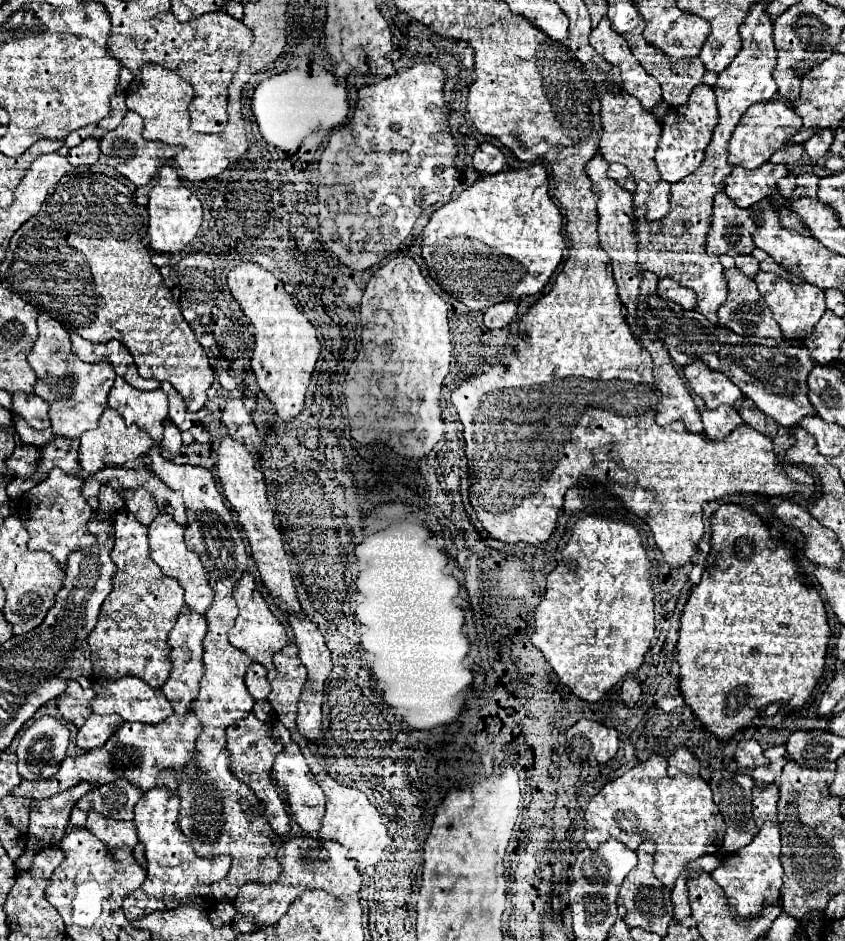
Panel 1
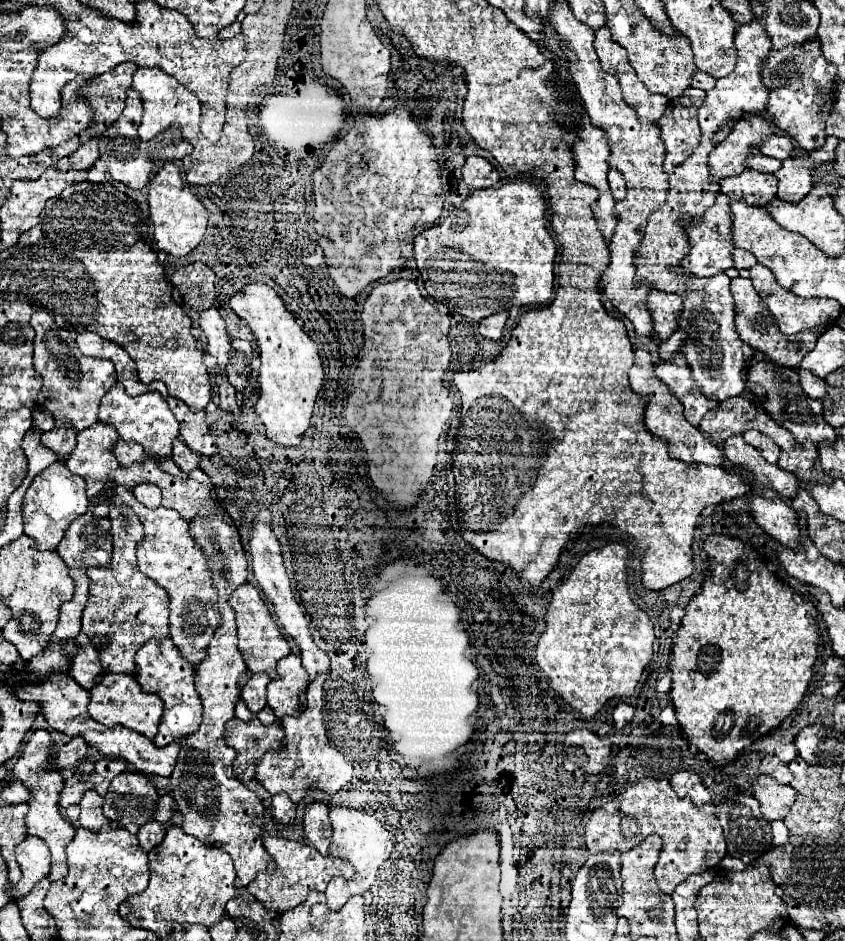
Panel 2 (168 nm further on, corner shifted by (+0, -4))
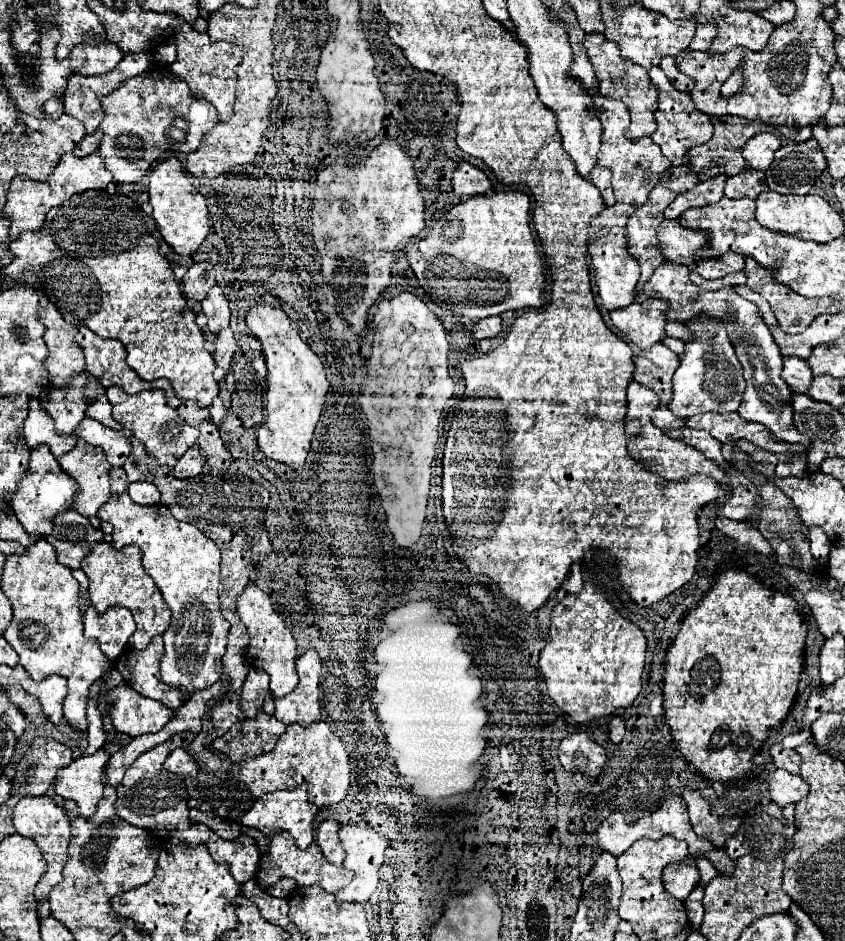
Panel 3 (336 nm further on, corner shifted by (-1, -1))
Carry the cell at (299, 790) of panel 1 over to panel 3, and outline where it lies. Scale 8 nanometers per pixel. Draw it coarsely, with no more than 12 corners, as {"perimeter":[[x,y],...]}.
{"perimeter":[[325,819],[315,831],[315,843],[325,859],[341,865],[345,851],[339,843],[339,823]]}

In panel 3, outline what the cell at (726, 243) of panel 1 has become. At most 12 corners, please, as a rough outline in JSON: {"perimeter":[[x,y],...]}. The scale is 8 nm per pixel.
{"perimeter":[[663,219],[665,257],[687,267],[711,241],[709,231]]}

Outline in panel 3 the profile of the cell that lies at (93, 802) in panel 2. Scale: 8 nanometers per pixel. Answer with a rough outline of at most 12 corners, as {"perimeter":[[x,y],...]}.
{"perimeter":[[109,753],[73,759],[55,781],[57,795],[73,799],[83,819],[103,797]]}

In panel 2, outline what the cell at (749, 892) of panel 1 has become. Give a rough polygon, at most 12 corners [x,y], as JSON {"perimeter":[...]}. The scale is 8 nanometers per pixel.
{"perimeter":[[782,820],[772,822],[774,848],[788,840],[788,828]]}

